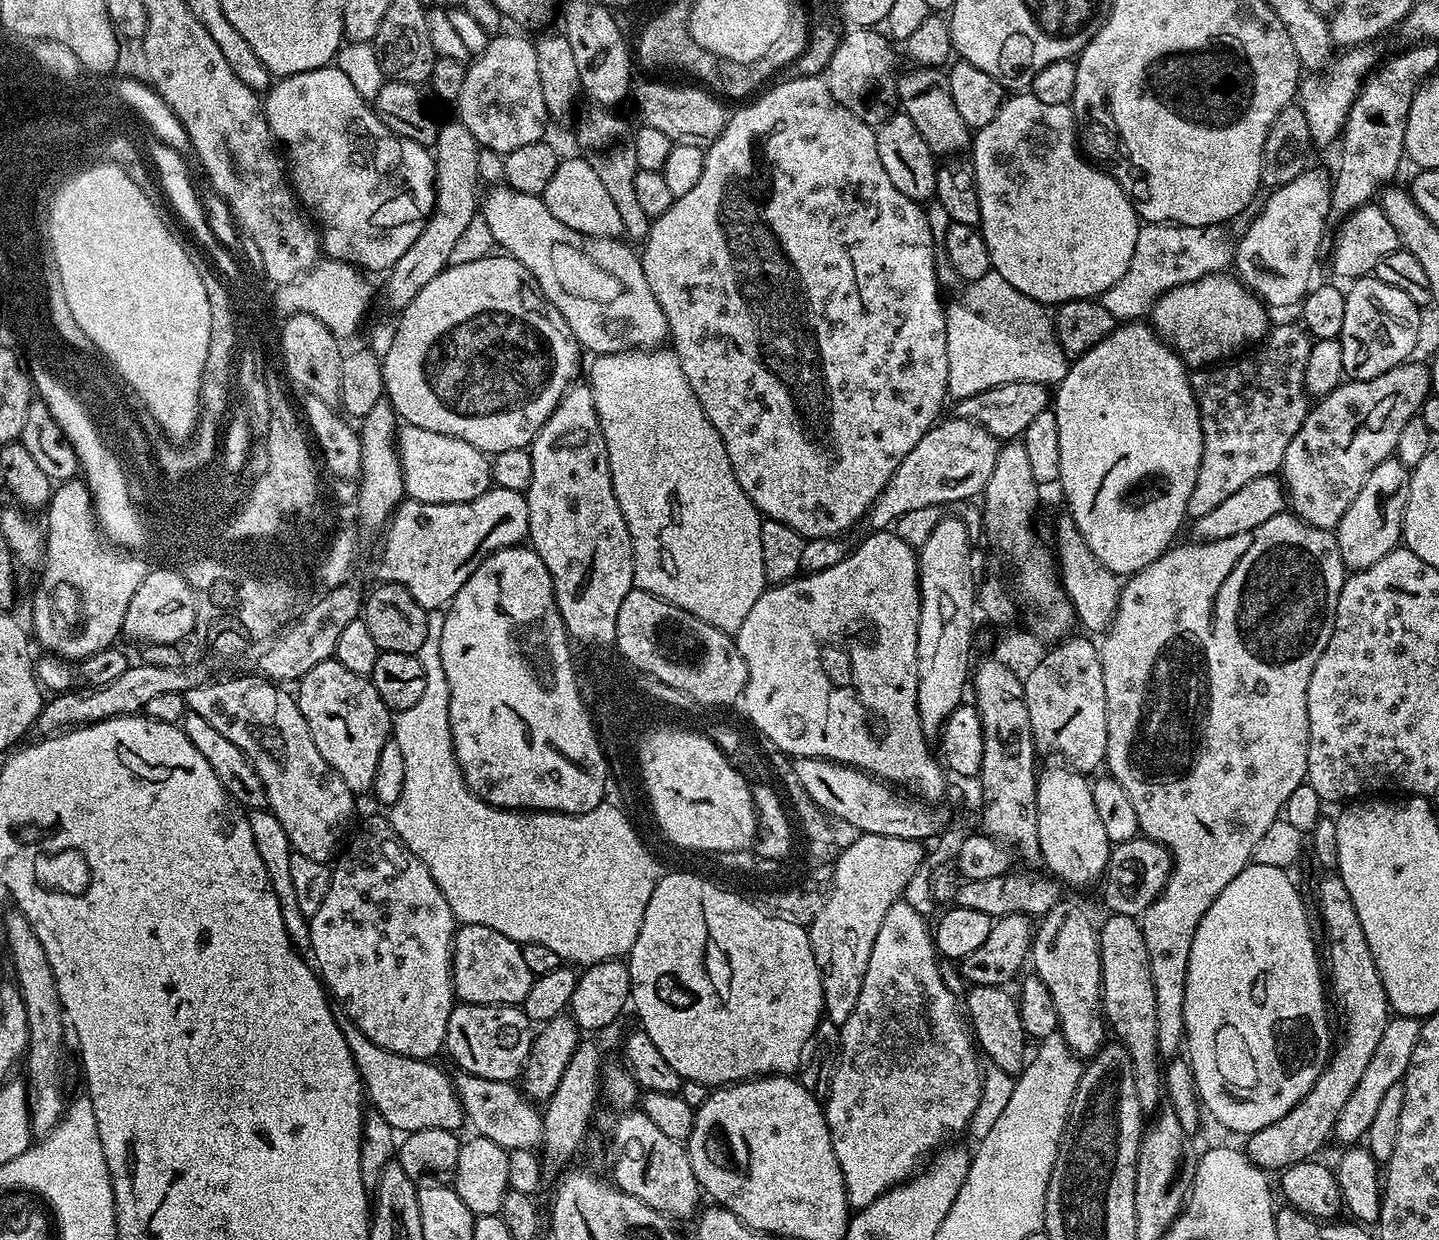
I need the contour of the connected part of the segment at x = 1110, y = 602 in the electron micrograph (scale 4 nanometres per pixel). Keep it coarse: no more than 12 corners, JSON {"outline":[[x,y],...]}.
{"outline":[[1072,513],[1056,520],[1058,579],[1079,627],[1112,627],[1122,587]]}

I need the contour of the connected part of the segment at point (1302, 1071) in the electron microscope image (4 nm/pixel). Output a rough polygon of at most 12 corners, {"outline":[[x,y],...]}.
{"outline":[[1289,873],[1198,922],[1184,1039],[1201,1105],[1278,1122],[1330,1055]]}

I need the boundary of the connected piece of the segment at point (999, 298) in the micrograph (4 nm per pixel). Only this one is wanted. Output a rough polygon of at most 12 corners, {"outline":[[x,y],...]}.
{"outline":[[989,270],[946,308],[948,395],[1066,378],[1045,305]]}

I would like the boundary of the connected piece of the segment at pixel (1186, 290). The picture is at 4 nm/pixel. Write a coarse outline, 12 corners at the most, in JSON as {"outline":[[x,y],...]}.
{"outline":[[1222,271],[1157,297],[1150,324],[1185,364],[1221,363],[1270,331]]}

